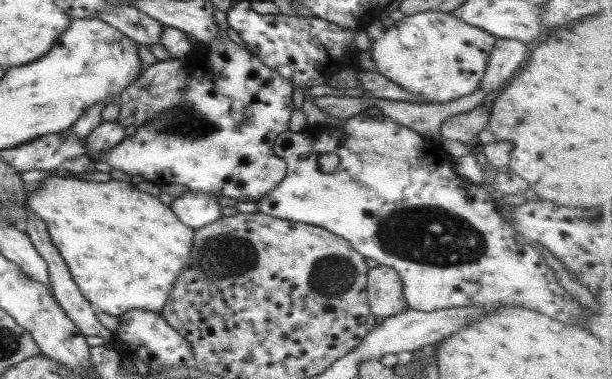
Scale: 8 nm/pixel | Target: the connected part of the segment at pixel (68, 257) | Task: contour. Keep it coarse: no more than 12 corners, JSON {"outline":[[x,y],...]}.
{"outline":[[131,182],[25,203],[94,309],[160,313],[194,229]]}

